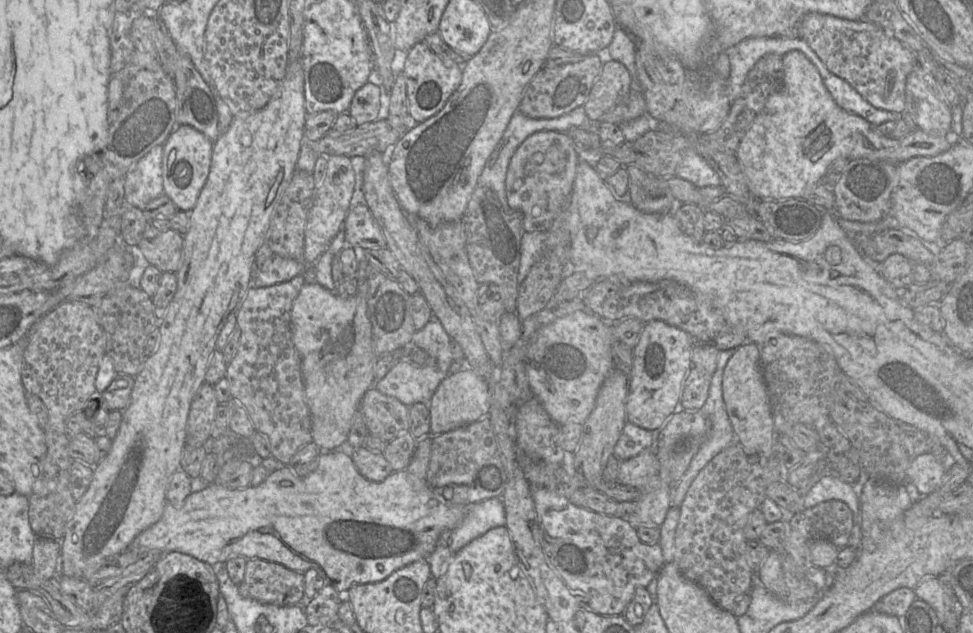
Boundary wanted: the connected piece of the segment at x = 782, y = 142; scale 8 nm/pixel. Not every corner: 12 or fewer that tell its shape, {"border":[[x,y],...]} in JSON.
{"border":[[803,52],[735,155],[753,194],[806,199],[837,158],[900,164],[946,136],[897,139],[840,108]]}

